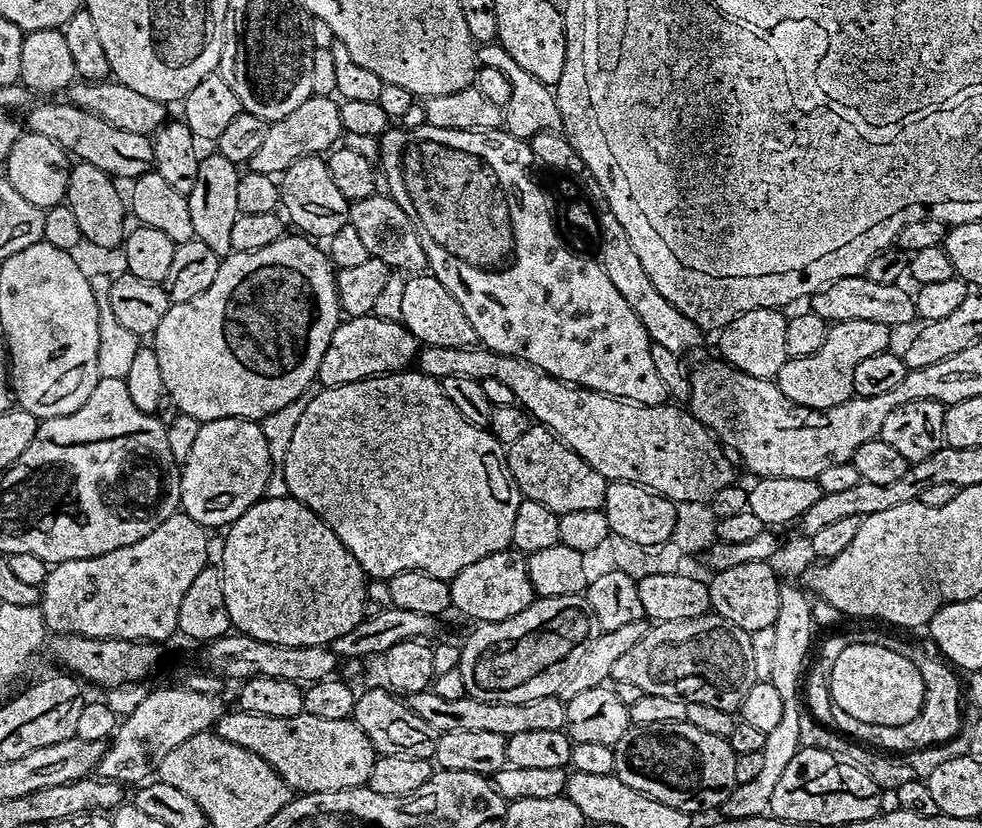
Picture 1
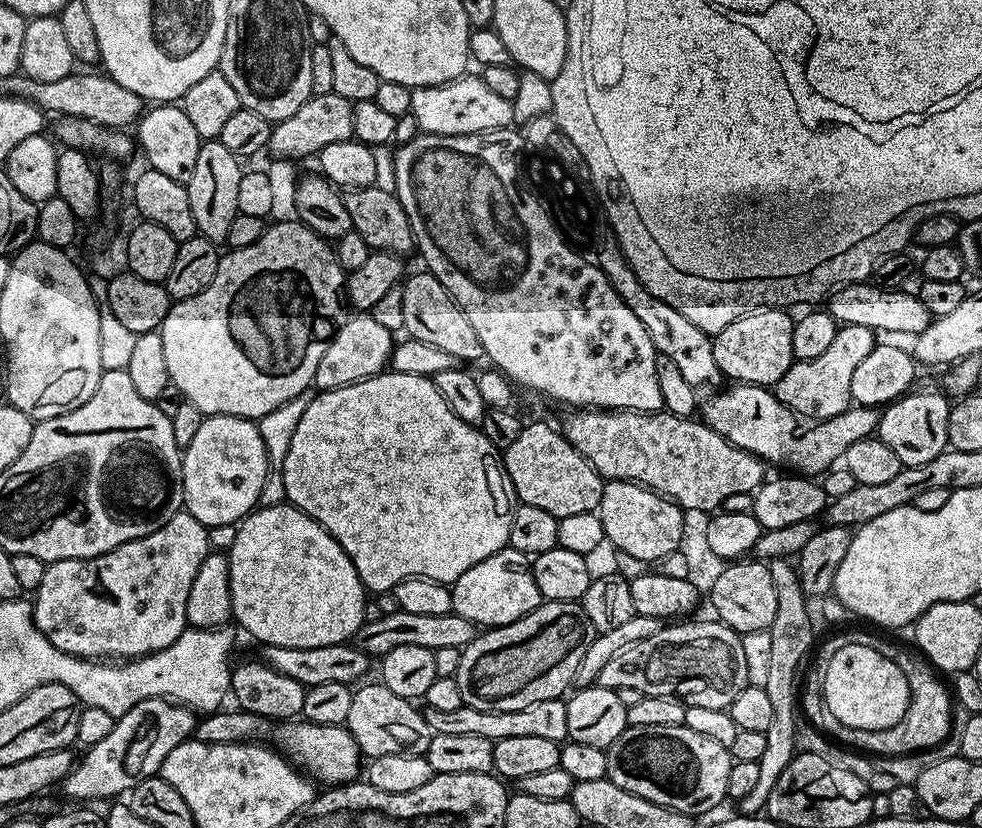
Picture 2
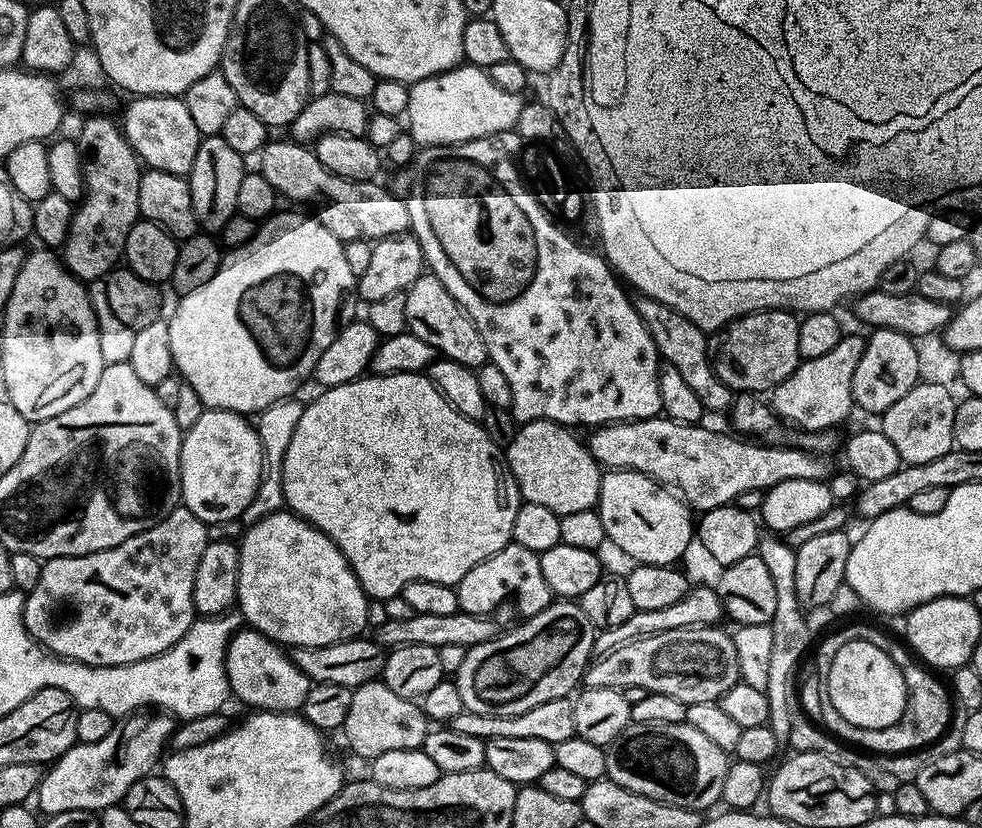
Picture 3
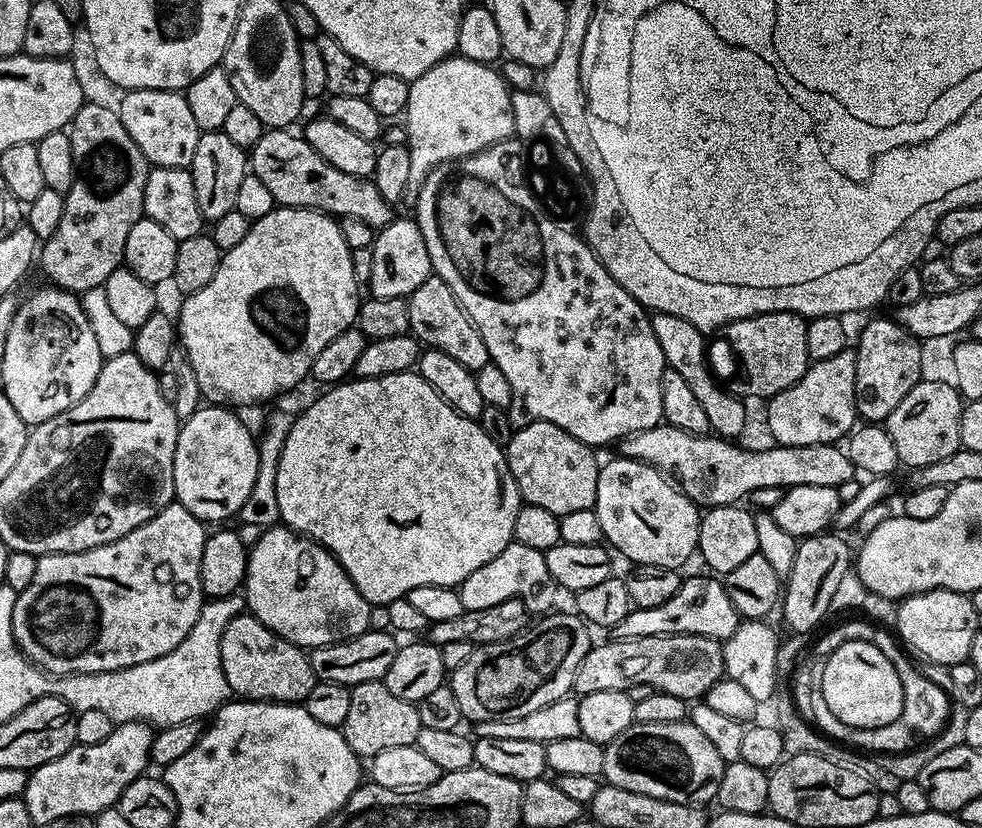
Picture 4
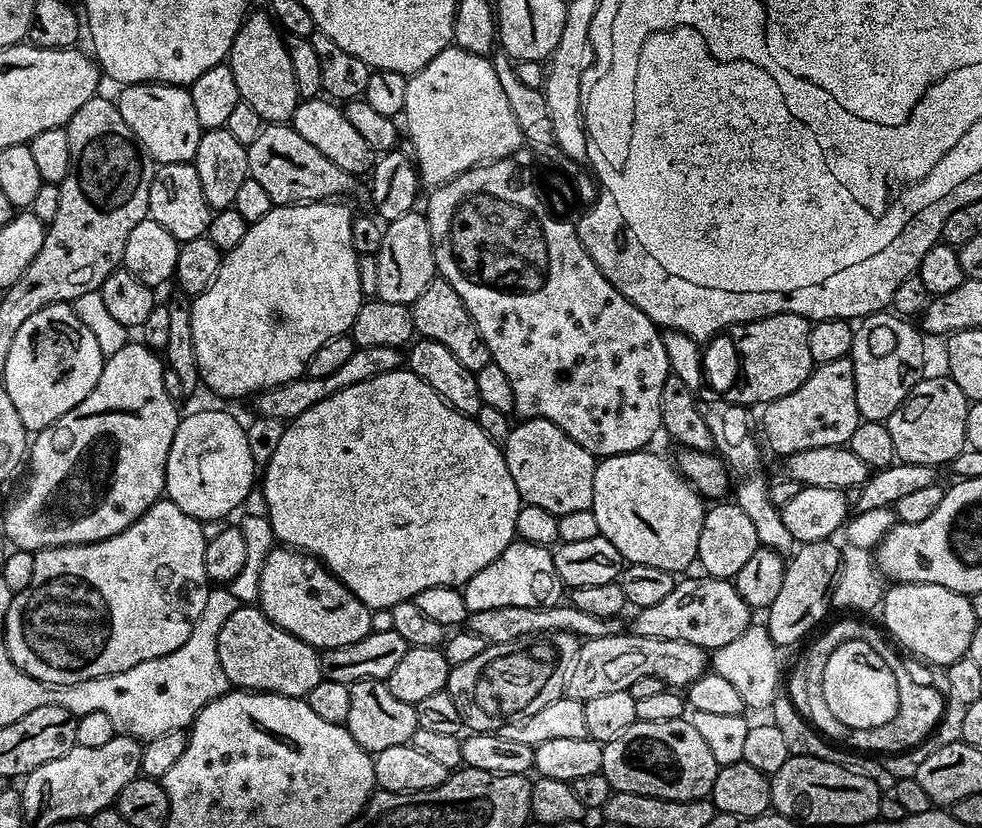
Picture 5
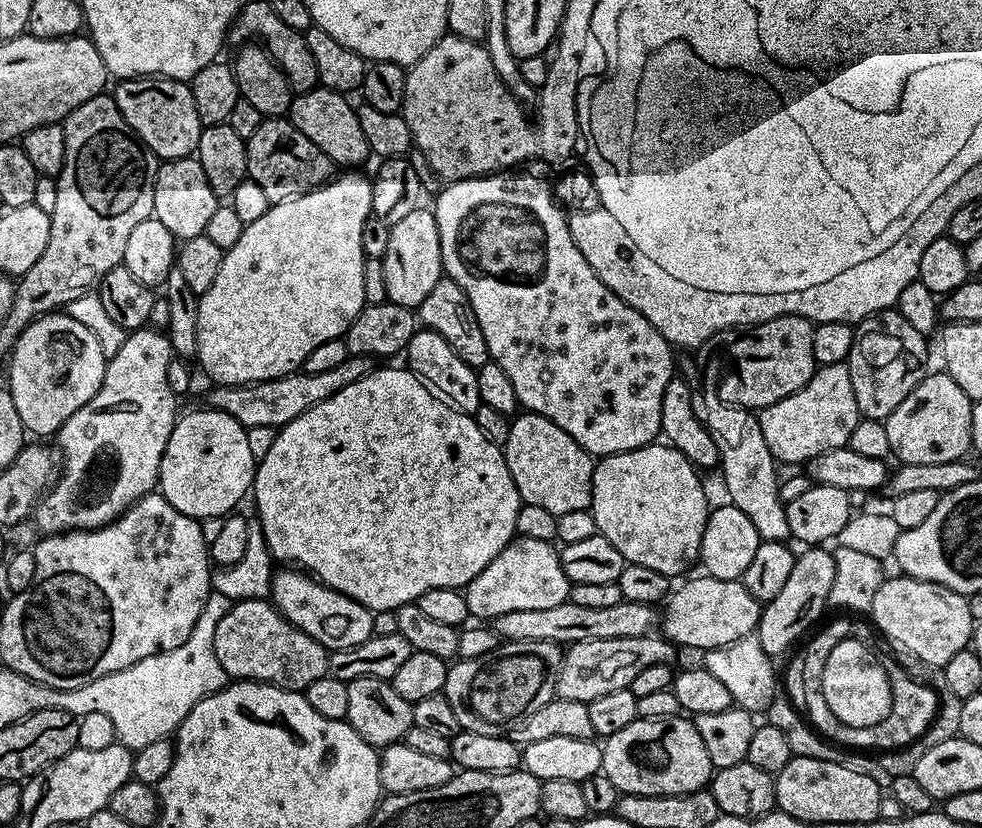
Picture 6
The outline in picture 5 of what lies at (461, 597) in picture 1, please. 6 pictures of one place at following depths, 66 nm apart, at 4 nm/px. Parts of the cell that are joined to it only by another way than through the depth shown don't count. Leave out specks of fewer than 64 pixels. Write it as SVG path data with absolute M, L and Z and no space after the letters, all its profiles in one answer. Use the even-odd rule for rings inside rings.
M515 539L490 566L478 570L462 588L469 613L478 610L498 610L498 606L526 606L527 608L550 608L561 603L562 585L558 570L554 570L552 552L537 544Z

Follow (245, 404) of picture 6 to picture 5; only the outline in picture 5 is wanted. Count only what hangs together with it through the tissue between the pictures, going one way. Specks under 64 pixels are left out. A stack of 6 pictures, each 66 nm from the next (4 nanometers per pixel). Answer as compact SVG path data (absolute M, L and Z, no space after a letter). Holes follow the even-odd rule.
M370 346L356 348L352 352L349 361L340 370L336 370L334 374L327 375L324 379L305 375L280 387L269 388L267 391L259 393L254 402L258 406L257 413L260 416L276 417L279 420L290 422L298 414L305 413L310 406L325 400L330 394L334 394L340 389L345 389L346 386L368 381L370 378L377 377L378 374L395 372L403 365L403 362L403 351L396 347Z

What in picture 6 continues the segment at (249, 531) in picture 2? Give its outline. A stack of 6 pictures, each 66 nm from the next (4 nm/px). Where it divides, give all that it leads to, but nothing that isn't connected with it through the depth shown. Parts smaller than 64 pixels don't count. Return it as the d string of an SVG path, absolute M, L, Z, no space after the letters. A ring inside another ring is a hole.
M281 567L273 575L270 600L294 627L310 634L310 638L314 638L323 648L353 648L373 635L371 610L354 598L321 584L315 576L295 567Z

